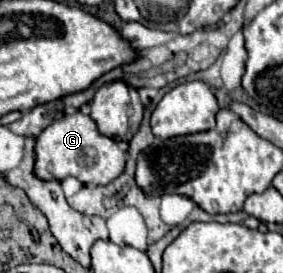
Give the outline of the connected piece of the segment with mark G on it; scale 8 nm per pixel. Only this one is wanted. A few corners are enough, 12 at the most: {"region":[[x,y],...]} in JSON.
{"region":[[80,110],[42,130],[40,180],[110,184],[126,154]]}

